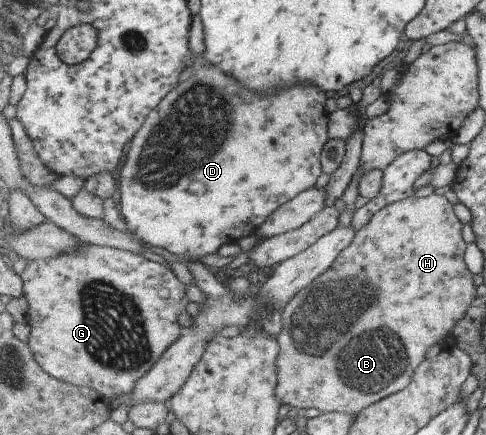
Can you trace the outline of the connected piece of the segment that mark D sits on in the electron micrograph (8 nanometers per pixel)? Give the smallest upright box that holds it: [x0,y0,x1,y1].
[117,55,332,259]

